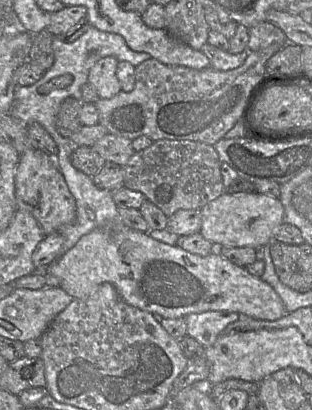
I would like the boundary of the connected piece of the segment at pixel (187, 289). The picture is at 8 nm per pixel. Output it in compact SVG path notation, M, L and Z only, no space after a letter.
M125 226L119 232L95 229L82 236L70 250L60 255L47 267L48 274L56 277L61 287L73 299L86 299L102 283L112 284L127 304L140 310L159 314L163 318L185 318L192 313L206 311L231 311L253 319L275 321L287 314L283 301L276 291L259 277L237 266L221 254L211 252L199 256L178 246L159 242L143 233Z

